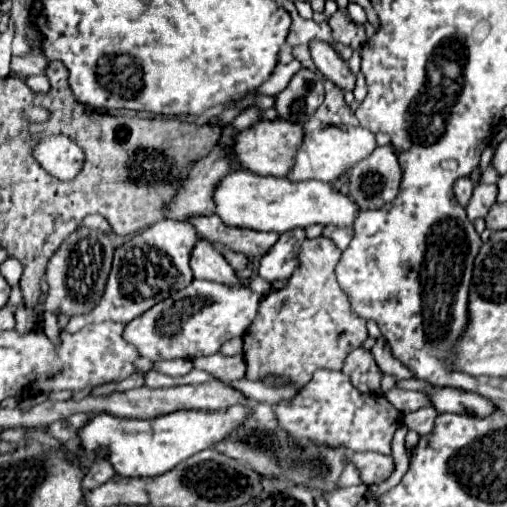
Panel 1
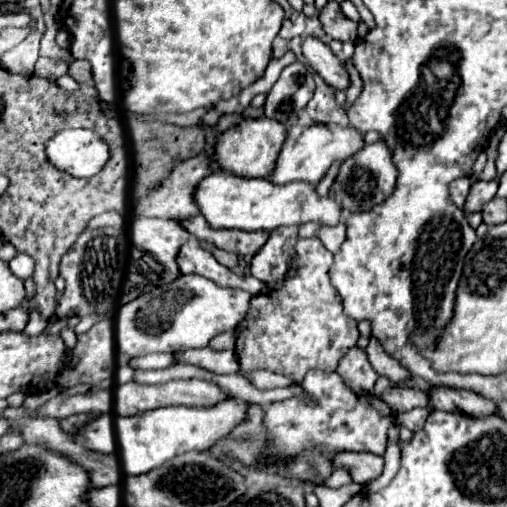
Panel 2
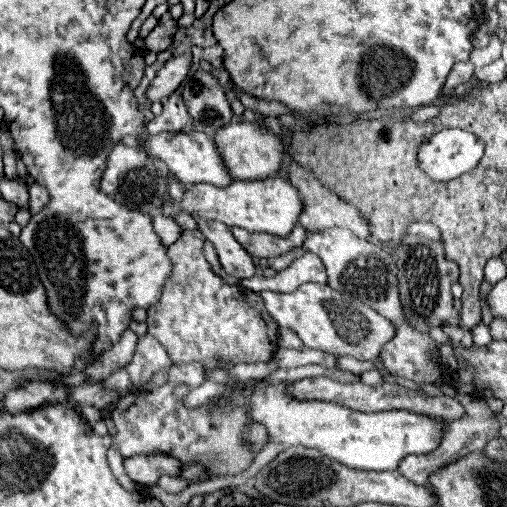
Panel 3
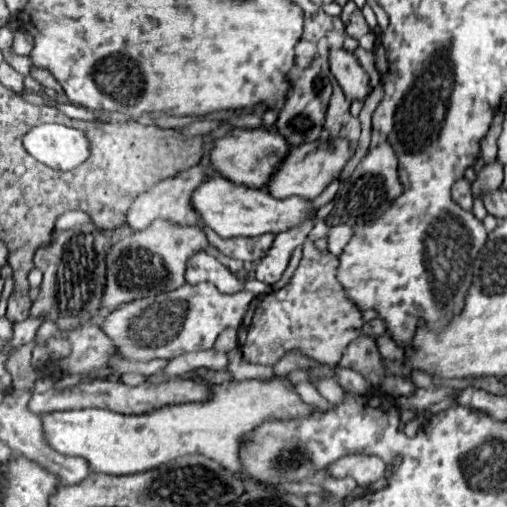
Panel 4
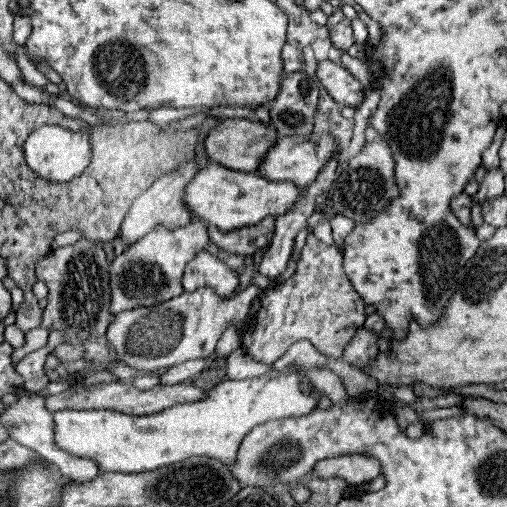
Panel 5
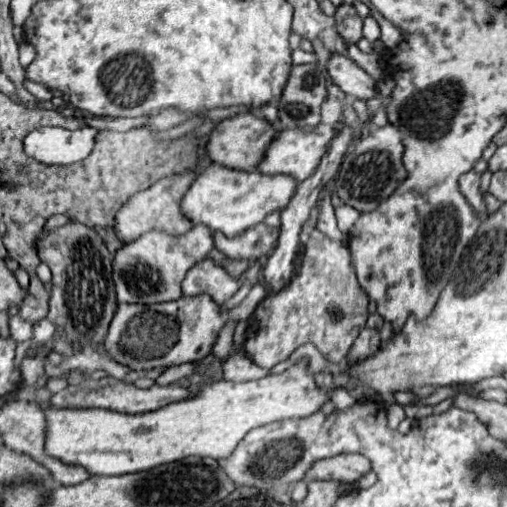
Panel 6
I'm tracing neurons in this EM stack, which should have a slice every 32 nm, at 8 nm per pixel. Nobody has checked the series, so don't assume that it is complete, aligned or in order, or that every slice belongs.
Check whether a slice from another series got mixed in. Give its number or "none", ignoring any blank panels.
none

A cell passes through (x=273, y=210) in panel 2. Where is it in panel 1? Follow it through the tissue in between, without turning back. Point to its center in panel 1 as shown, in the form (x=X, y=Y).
(x=267, y=204)

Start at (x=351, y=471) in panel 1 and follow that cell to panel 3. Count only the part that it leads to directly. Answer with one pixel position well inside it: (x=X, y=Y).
(x=174, y=485)

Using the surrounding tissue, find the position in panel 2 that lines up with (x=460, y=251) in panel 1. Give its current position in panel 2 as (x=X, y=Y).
(x=453, y=247)

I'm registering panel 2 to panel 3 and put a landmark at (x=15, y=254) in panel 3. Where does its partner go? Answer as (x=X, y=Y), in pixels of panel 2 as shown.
(x=481, y=254)

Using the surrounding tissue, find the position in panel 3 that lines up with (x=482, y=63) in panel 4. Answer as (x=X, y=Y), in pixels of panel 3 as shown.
(x=24, y=81)

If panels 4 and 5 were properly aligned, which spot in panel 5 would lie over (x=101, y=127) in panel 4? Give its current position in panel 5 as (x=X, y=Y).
(x=100, y=127)

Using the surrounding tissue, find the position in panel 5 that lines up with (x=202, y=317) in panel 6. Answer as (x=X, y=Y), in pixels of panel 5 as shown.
(x=204, y=311)

